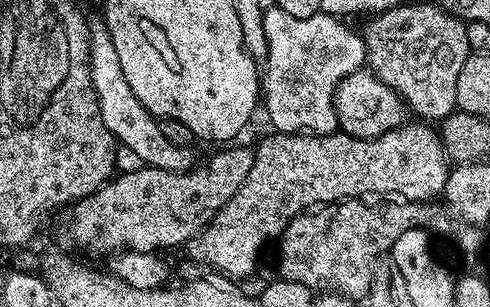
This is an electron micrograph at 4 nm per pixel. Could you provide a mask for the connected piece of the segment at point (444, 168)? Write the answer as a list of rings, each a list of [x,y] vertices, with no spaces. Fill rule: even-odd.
[[[408,121],[404,126],[390,133],[382,133],[377,139],[359,139],[343,133],[314,135],[301,133],[286,135],[271,133],[260,144],[254,147],[254,165],[246,173],[246,181],[238,185],[238,193],[222,205],[222,209],[212,222],[196,236],[188,240],[186,253],[189,260],[203,265],[213,272],[228,276],[229,279],[244,281],[247,275],[256,271],[256,254],[268,242],[279,240],[286,225],[302,211],[317,205],[339,203],[341,199],[354,199],[367,196],[367,191],[377,191],[377,196],[397,196],[408,201],[428,201],[431,195],[439,196],[444,190],[450,170],[449,160],[444,154],[444,143],[439,137],[437,128],[424,121]]]

